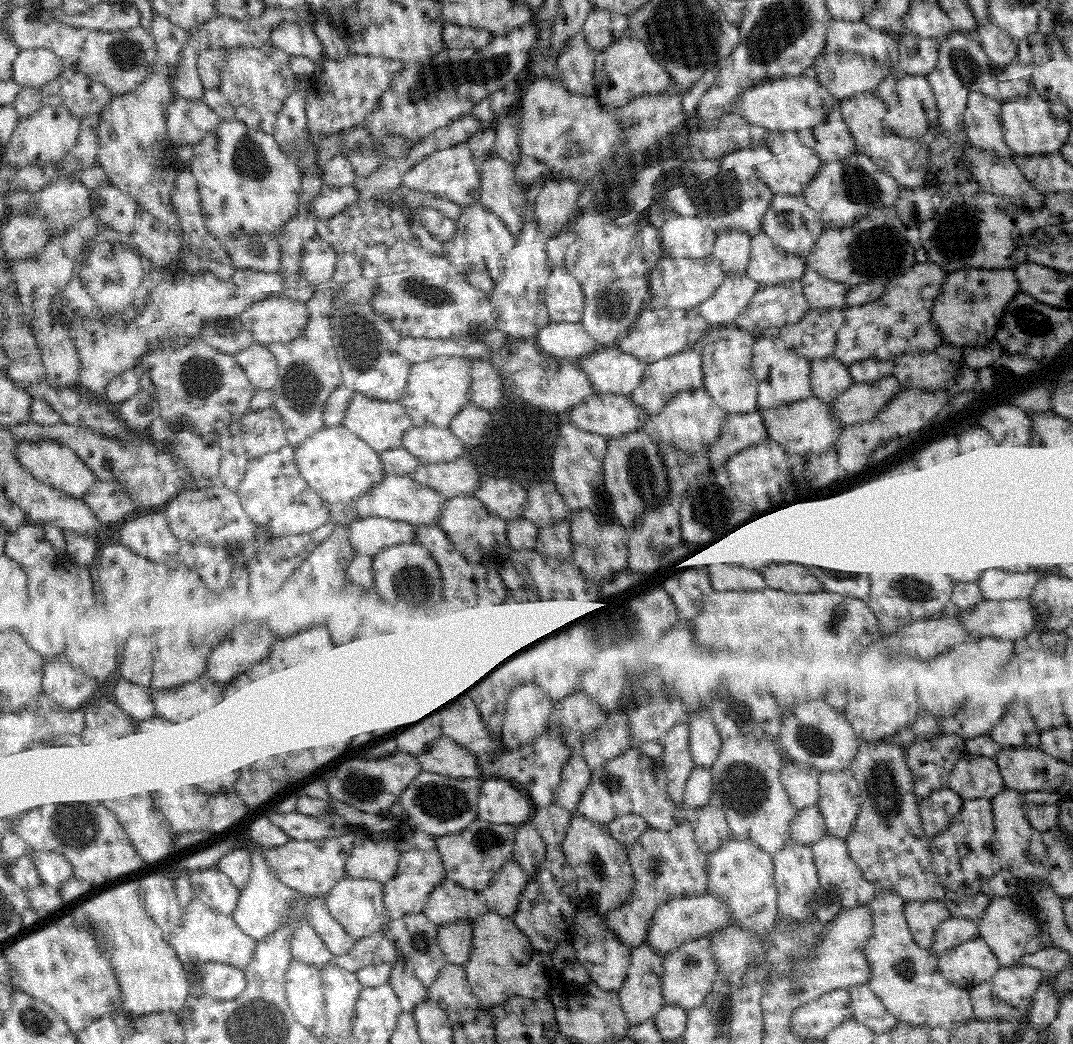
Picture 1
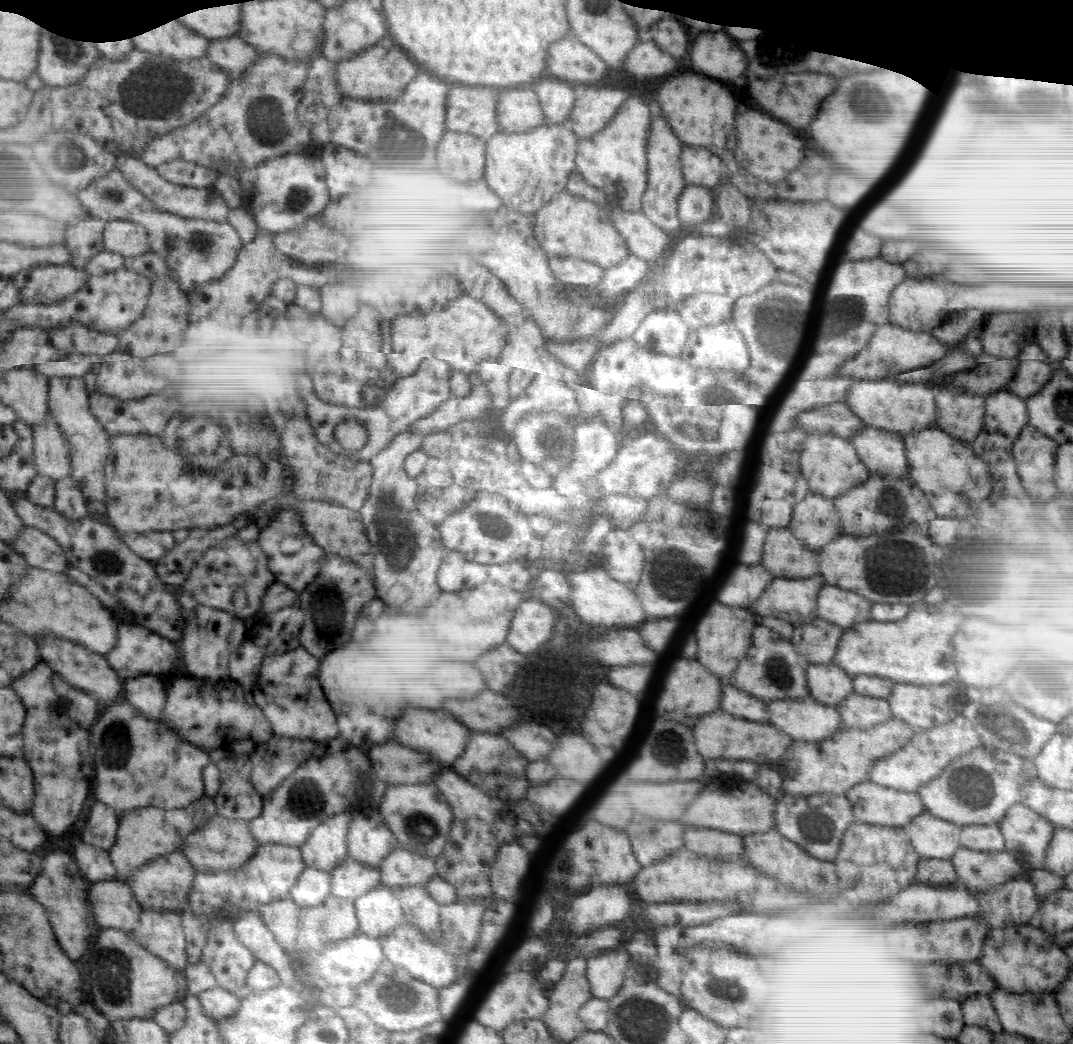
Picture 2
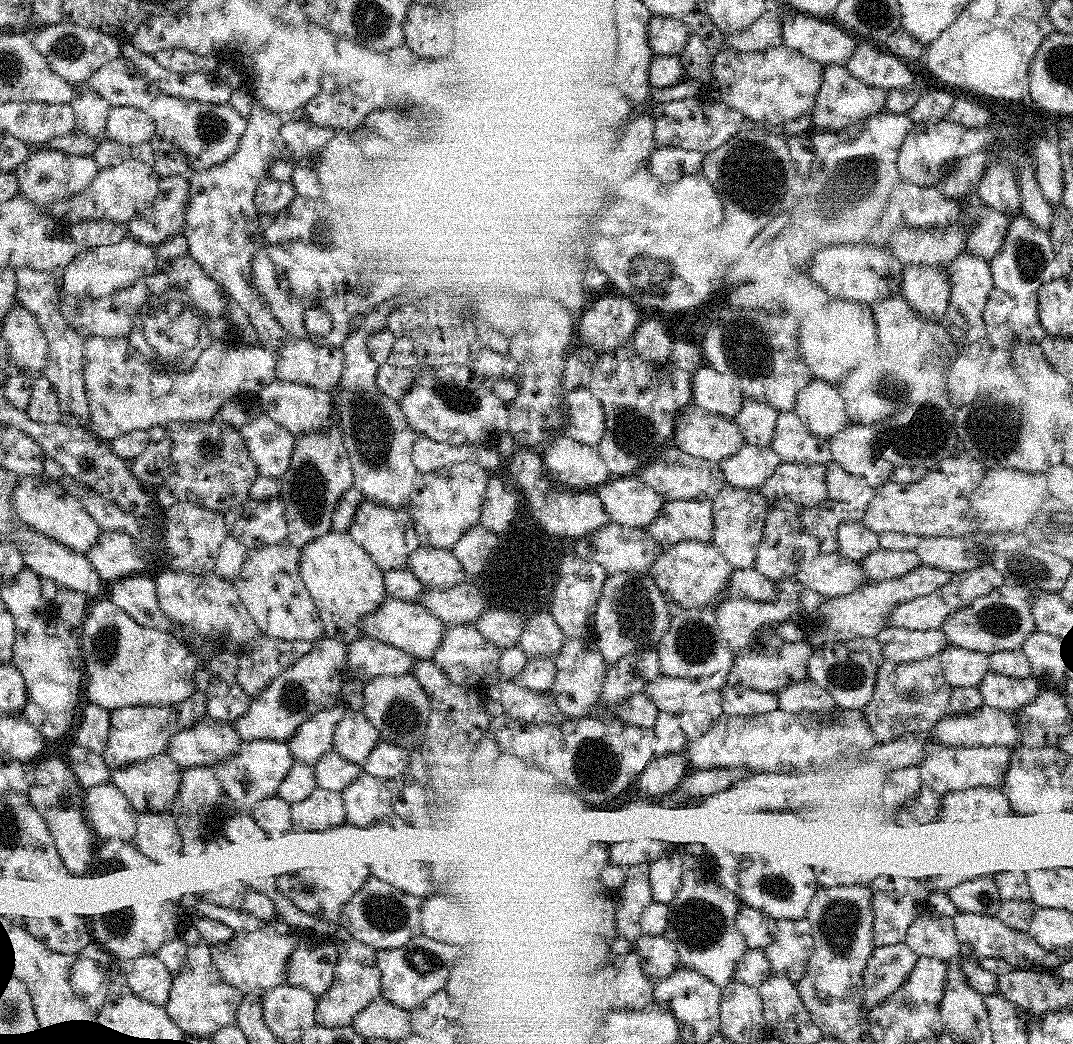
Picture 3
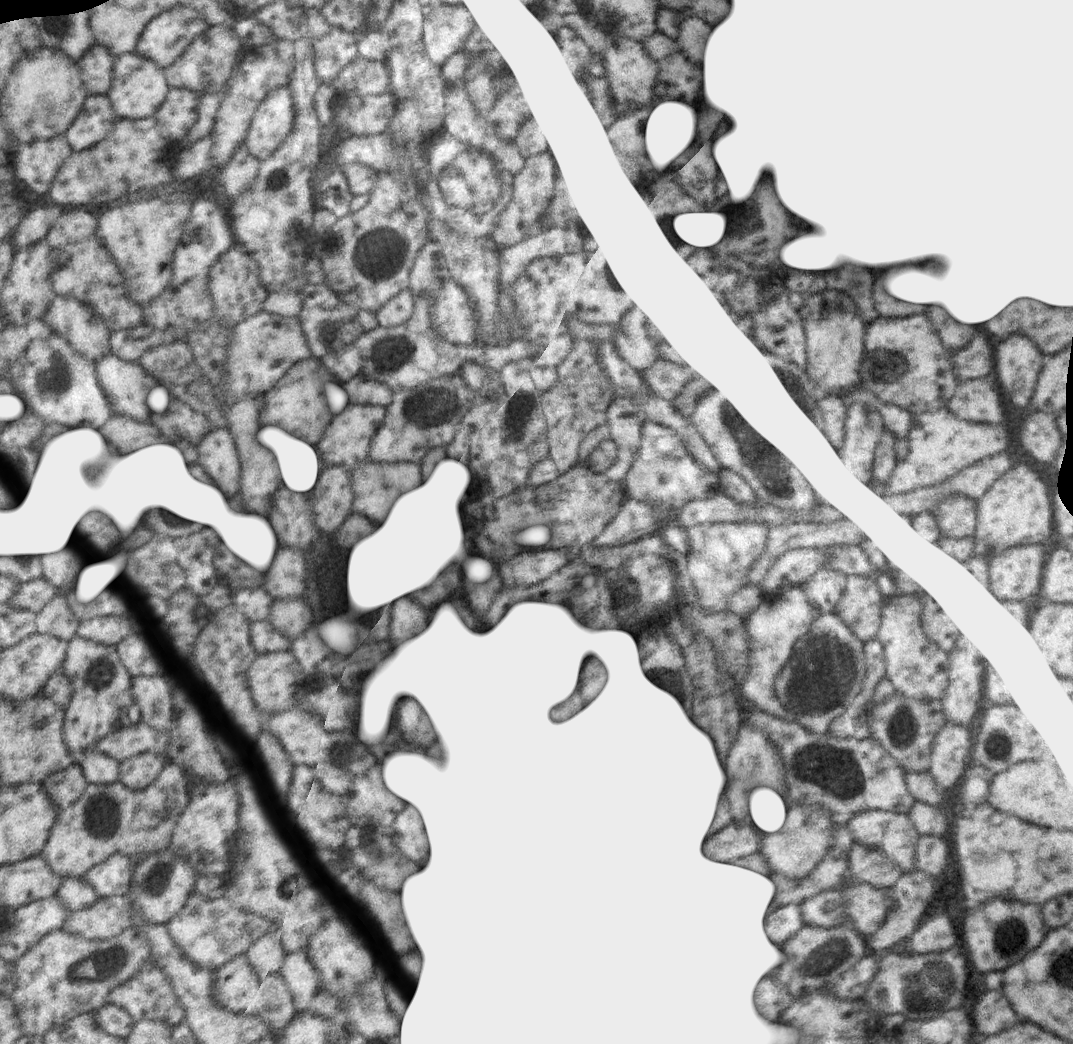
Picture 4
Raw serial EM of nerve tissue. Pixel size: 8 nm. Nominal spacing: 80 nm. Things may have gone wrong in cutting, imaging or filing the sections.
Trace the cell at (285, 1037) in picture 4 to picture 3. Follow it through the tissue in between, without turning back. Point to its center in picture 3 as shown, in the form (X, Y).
(1040, 783)

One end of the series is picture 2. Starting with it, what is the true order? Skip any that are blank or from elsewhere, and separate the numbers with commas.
2, 3, 1, 4

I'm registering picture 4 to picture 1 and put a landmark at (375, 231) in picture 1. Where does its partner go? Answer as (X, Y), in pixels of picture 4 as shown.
(587, 399)

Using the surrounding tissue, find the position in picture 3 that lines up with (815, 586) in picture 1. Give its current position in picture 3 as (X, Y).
(817, 702)

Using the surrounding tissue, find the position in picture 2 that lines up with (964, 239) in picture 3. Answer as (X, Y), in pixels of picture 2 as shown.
(996, 381)

